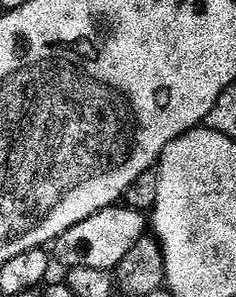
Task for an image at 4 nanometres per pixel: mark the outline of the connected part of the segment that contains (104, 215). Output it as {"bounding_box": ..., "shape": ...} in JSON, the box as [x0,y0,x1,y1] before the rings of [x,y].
{"bounding_box":[54,203,146,271],"shape":[[[117,203],[100,209],[90,219],[82,219],[82,223],[74,223],[61,237],[54,242],[55,260],[64,264],[65,270],[74,267],[98,267],[115,271],[122,259],[138,239],[146,235],[146,217],[141,210],[130,209],[127,204]]]}

